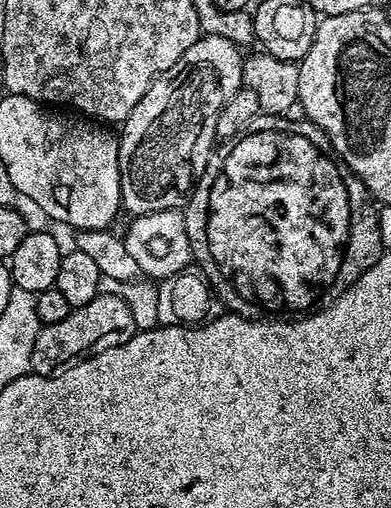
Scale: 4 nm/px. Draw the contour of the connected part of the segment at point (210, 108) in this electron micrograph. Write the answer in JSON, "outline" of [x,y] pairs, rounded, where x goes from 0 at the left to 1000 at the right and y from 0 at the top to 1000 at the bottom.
{"outline":[[[542,67],[512,71],[442,134],[399,150],[371,189],[361,189],[350,213],[340,213],[335,226],[309,244],[315,264],[302,266],[309,406],[322,419],[327,413],[327,423],[442,413],[471,396],[494,366],[488,350],[512,348],[506,343],[527,331],[540,293],[555,285],[550,254],[565,213],[575,213],[586,195],[621,169],[621,118],[614,93],[586,79]]]}

